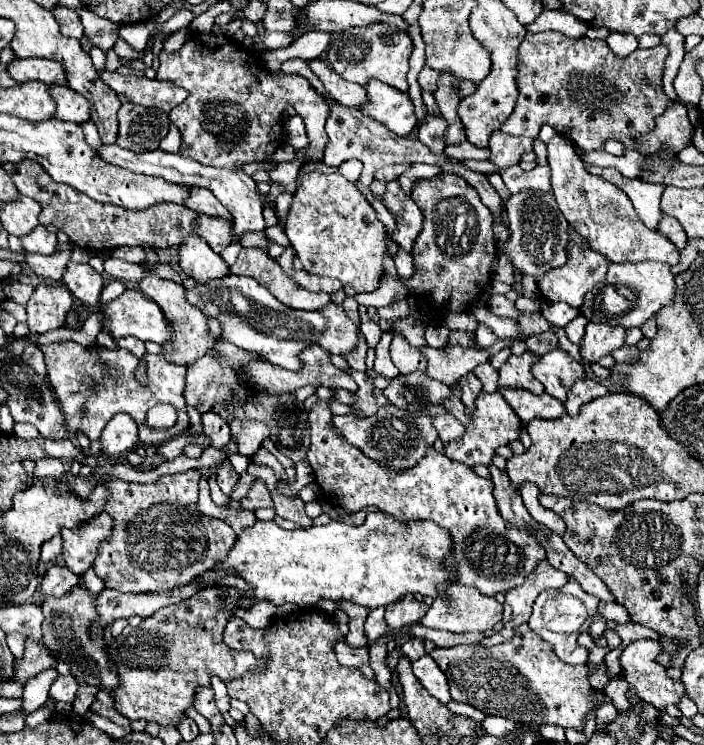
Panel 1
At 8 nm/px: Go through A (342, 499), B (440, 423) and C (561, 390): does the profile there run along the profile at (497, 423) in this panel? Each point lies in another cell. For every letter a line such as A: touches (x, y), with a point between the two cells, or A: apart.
A: touches (457, 461)
B: touches (457, 437)
C: apart

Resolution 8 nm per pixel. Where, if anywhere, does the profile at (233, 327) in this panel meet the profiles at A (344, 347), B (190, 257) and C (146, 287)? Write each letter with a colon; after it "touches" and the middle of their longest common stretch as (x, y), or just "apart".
A: touches (326, 326)
B: touches (213, 279)
C: touches (193, 303)

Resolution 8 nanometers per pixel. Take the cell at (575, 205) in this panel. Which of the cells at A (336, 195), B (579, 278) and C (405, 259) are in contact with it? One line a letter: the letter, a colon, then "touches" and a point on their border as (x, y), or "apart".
A: apart
B: touches (600, 253)
C: apart

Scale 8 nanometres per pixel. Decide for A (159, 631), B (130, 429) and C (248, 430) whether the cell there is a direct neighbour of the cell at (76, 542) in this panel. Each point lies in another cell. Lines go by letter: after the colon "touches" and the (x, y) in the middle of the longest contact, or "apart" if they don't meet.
A: apart
B: apart
C: apart

